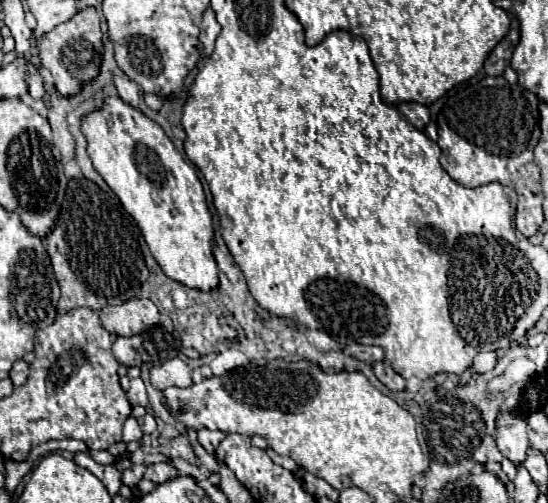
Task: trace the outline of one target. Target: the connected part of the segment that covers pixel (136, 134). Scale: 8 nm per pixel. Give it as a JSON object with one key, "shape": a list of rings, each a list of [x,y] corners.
{"shape":[[[118,97],[106,99],[104,109],[82,119],[88,155],[94,169],[134,217],[160,269],[174,281],[200,291],[218,287],[214,259],[214,225],[202,183],[182,159],[162,127]]]}

